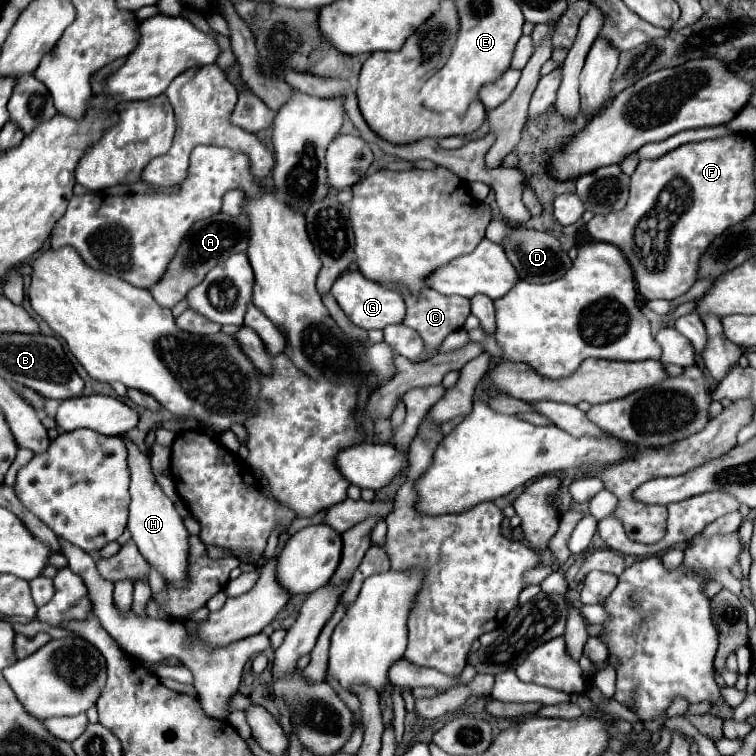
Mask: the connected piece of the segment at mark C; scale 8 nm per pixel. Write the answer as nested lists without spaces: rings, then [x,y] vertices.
[[[424,291],[424,295],[420,297],[412,297],[412,295],[404,295],[404,301],[406,301],[406,317],[404,317],[404,325],[406,327],[412,327],[418,331],[418,335],[424,339],[424,345],[428,347],[430,355],[432,351],[436,351],[442,341],[452,333],[452,331],[458,331],[462,329],[466,317],[470,315],[470,299],[466,297],[460,297],[460,295],[440,295],[438,291]]]

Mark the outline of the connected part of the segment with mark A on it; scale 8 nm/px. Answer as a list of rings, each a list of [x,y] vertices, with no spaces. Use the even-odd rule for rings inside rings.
[[[218,213],[218,215],[212,215],[210,219],[196,221],[192,225],[192,231],[188,231],[188,235],[184,237],[184,243],[180,243],[180,249],[176,251],[172,263],[168,265],[168,271],[164,273],[164,277],[160,277],[160,283],[152,285],[148,291],[152,293],[152,297],[160,307],[172,309],[176,303],[180,303],[188,295],[192,287],[196,287],[204,279],[204,275],[212,267],[226,261],[234,253],[246,251],[248,235],[250,235],[250,223],[246,215],[230,217],[230,215]]]

